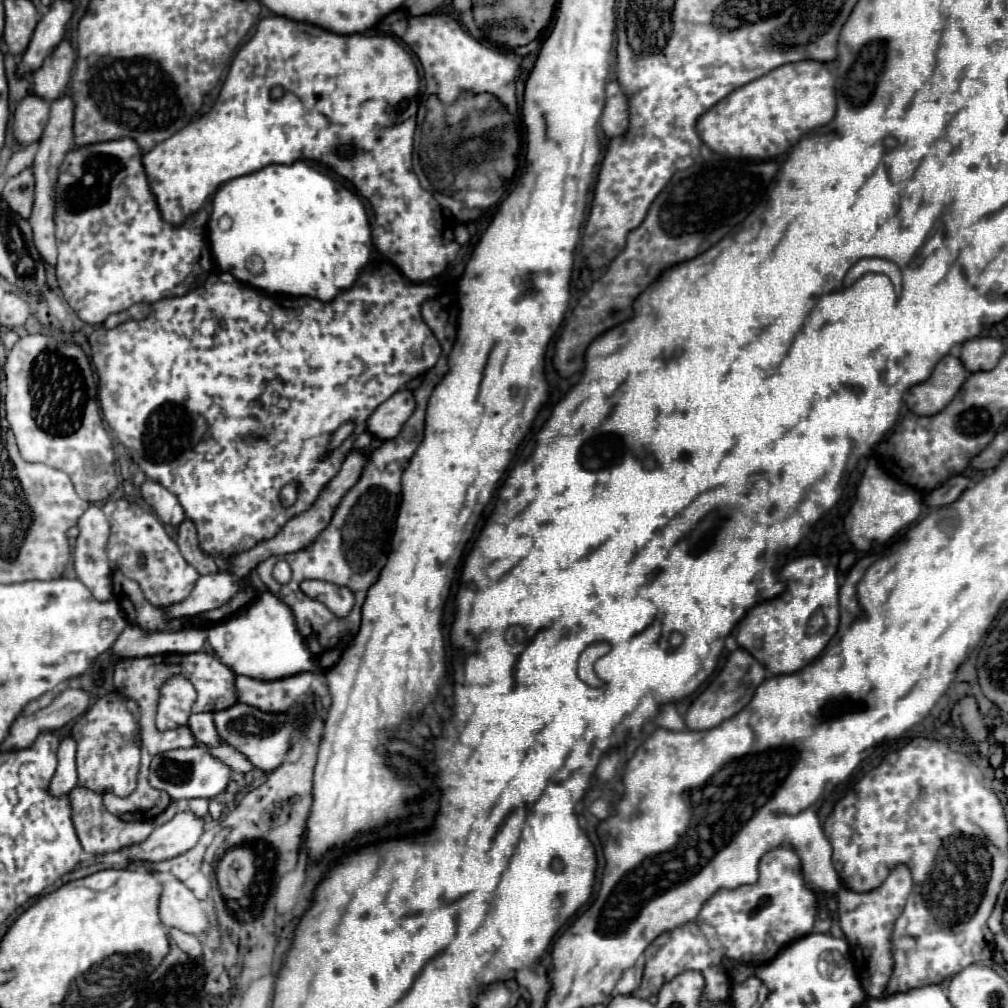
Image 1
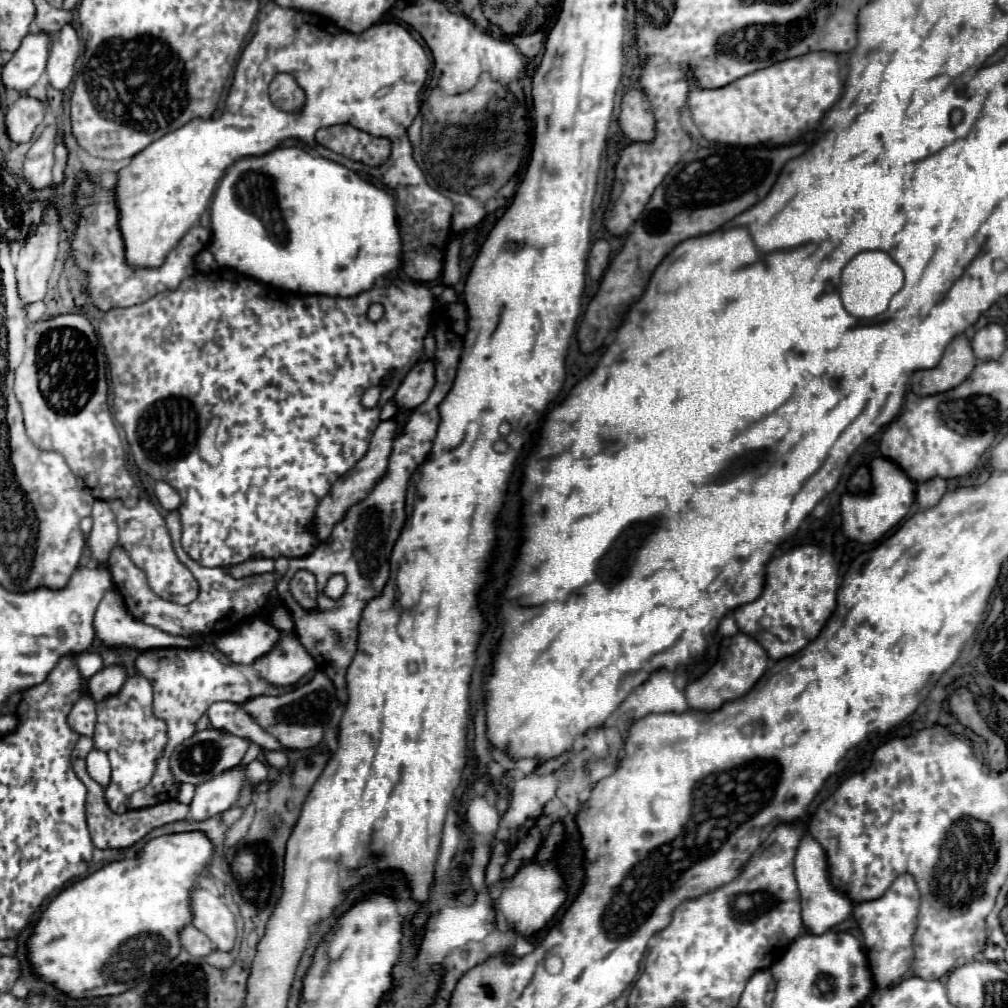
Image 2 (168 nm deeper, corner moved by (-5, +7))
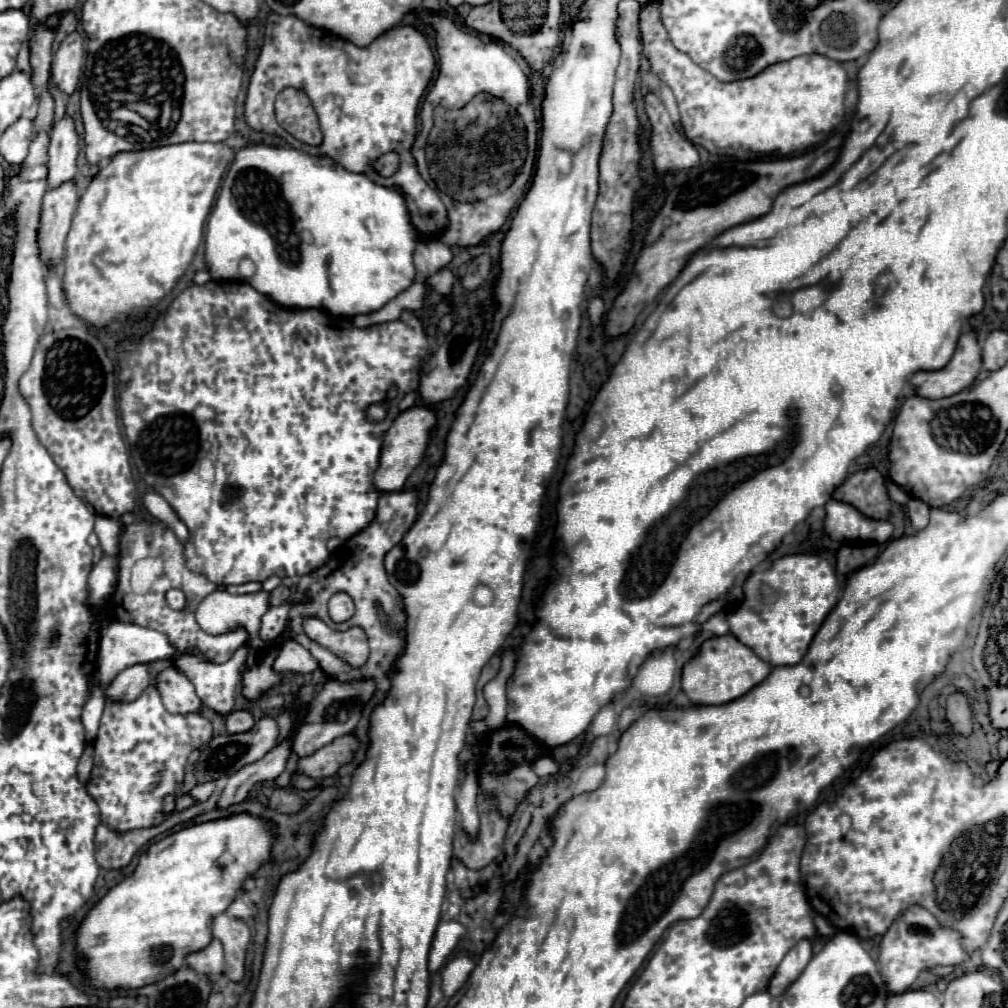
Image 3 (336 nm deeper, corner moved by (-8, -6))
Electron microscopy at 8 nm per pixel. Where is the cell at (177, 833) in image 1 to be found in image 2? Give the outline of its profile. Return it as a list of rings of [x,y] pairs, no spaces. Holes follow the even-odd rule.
[[[237,765],[231,771],[223,771],[223,775],[215,775],[215,779],[197,785],[187,819],[203,821],[227,811],[233,803],[237,803],[239,793],[245,787],[245,779],[247,767]]]

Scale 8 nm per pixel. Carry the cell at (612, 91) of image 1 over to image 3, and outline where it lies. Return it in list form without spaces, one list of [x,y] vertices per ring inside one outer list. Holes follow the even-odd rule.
[[[648,94],[644,100],[648,100],[646,104],[646,112],[650,114],[650,124],[652,124],[652,136],[650,136],[650,154],[652,154],[652,162],[656,166],[658,172],[678,172],[678,170],[688,170],[692,166],[698,164],[698,152],[694,148],[694,144],[672,124],[664,104],[660,102],[660,98],[656,94]]]

